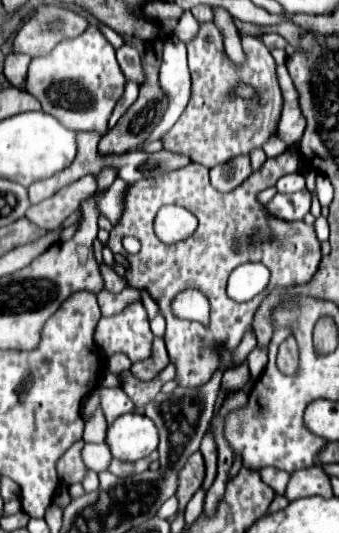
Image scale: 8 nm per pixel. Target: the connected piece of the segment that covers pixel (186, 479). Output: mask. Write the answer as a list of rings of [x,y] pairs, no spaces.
[[[196,452],[188,458],[188,462],[184,464],[184,468],[180,470],[180,476],[178,476],[178,490],[176,490],[178,514],[184,512],[188,500],[202,486],[202,480],[204,480],[204,460],[202,460],[202,454]]]

